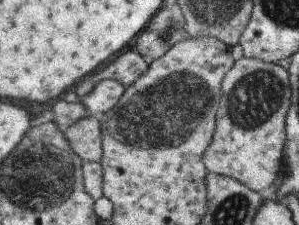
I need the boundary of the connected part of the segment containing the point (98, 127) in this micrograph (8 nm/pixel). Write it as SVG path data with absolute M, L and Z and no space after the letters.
M87 114L64 131L71 148L85 161L100 162L104 155L103 128L100 120Z

